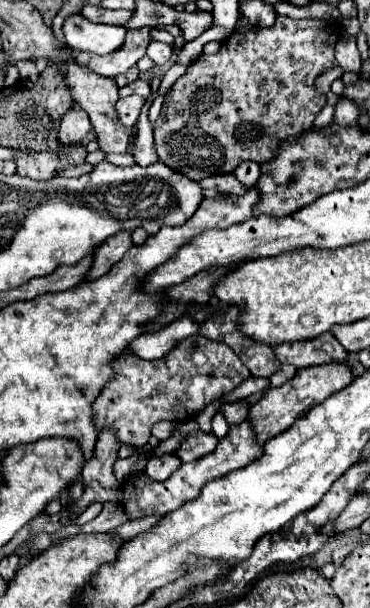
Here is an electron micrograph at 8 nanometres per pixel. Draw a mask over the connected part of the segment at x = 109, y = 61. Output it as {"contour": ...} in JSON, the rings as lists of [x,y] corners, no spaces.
{"contour":[[[131,29],[127,31],[125,45],[117,49],[115,53],[109,53],[105,57],[95,53],[75,53],[75,61],[79,65],[85,65],[89,69],[95,69],[101,77],[117,77],[119,73],[125,73],[129,67],[133,67],[147,49],[149,43],[149,29]]]}

